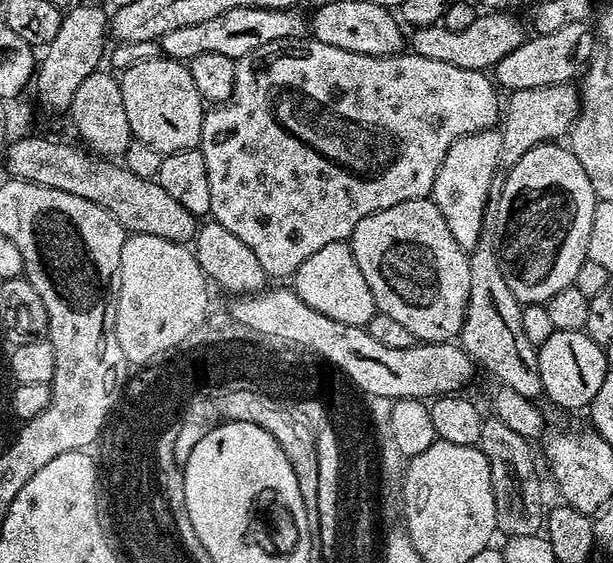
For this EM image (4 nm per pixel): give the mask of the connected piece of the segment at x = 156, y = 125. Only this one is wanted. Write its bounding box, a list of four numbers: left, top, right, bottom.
[118,55,206,155]

